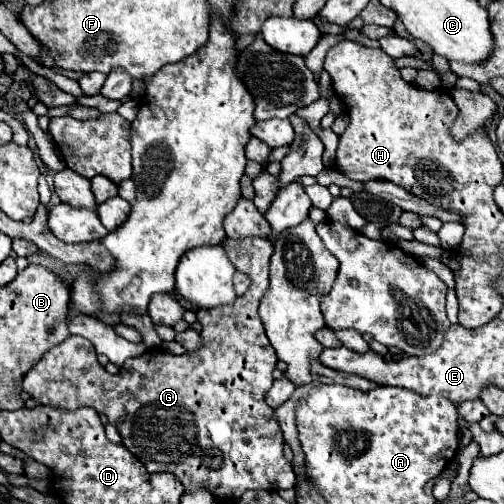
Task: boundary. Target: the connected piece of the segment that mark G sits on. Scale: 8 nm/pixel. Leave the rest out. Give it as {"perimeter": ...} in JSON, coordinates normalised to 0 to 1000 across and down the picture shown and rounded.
{"perimeter":[[[484,472],[440,480],[452,516],[472,540],[496,548],[500,563],[492,579],[452,603],[452,611],[393,615],[393,639],[401,643],[401,683],[389,698],[361,706],[337,702],[321,690],[298,690],[286,706],[270,706],[246,718],[234,742],[214,742],[190,714],[183,683],[159,667],[139,667],[123,683],[95,694],[83,714],[48,746],[48,774],[87,806],[119,813],[151,813],[163,806],[187,810],[226,841],[242,865],[246,885],[286,917],[294,937],[341,937],[369,968],[369,976],[397,972],[401,956],[417,960],[417,976],[433,988],[468,996],[488,972],[544,972],[579,968],[587,940],[560,901],[563,869],[544,825],[532,810],[524,782],[540,766],[540,734],[552,722],[548,698],[532,679],[520,635],[512,627],[512,603],[532,571],[532,520],[540,508],[540,480],[532,472]]]}

